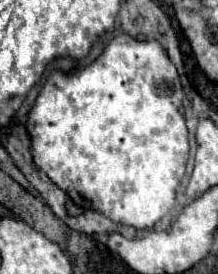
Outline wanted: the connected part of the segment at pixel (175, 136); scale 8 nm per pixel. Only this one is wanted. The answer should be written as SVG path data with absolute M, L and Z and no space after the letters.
M121 33L117 37L113 37L113 41L103 49L103 53L85 69L75 71L73 75L67 75L63 71L53 71L49 73L43 89L39 91L35 105L31 107L29 115L27 115L27 133L31 135L31 157L33 163L63 191L67 191L69 195L73 195L73 203L77 203L79 207L85 209L93 209L99 211L103 215L107 215L109 219L113 219L115 223L123 223L123 225L131 225L137 231L141 229L151 229L163 215L167 215L167 211L175 205L175 189L179 187L183 175L185 175L185 161L189 157L189 139L187 139L187 125L185 125L185 117L181 113L181 97L183 97L183 89L181 89L181 81L179 81L179 73L175 69L175 65L169 61L165 49L161 47L159 41L139 41L133 39L129 33Z

